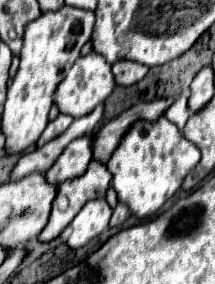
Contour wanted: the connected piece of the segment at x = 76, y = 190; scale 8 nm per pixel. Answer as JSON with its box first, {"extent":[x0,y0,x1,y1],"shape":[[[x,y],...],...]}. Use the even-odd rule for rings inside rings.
{"extent":[39,161,111,241],"shape":[[[91,161],[89,169],[79,179],[61,183],[57,187],[57,197],[53,201],[49,223],[41,231],[39,241],[55,239],[73,221],[73,217],[87,201],[105,197],[109,183],[111,183],[111,173],[99,161]]]}

